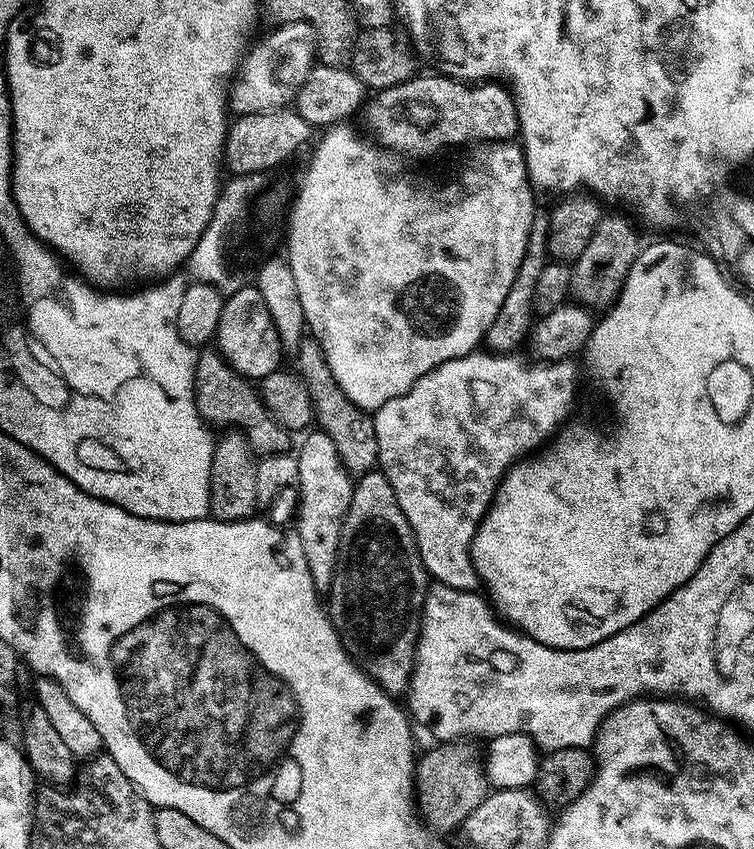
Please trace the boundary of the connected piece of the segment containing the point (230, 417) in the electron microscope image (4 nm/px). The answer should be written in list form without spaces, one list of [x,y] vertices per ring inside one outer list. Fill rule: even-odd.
[[[212,346],[205,347],[196,358],[196,405],[201,417],[209,425],[228,424],[224,426],[235,426],[243,432],[253,453],[261,457],[272,453],[287,453],[292,448],[293,433],[264,405],[264,398],[257,385],[230,367],[228,361]]]

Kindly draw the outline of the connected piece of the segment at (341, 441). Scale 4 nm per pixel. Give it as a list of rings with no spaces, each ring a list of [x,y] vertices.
[[[305,335],[303,342],[294,350],[294,356],[296,356],[295,371],[300,373],[310,390],[315,423],[323,432],[330,434],[330,438],[334,438],[334,444],[338,446],[340,461],[353,474],[373,471],[380,459],[375,419],[365,409],[359,408],[350,398],[346,398],[334,374],[330,374],[330,362],[326,362],[326,354],[315,336]]]

